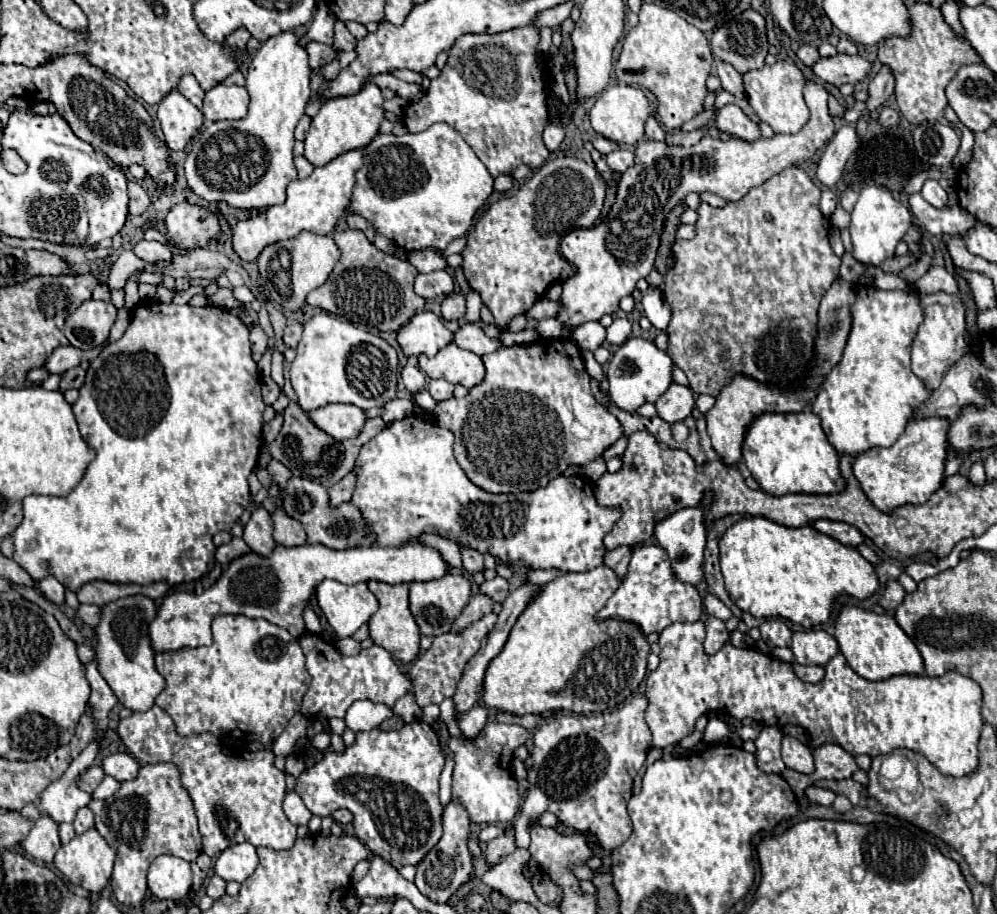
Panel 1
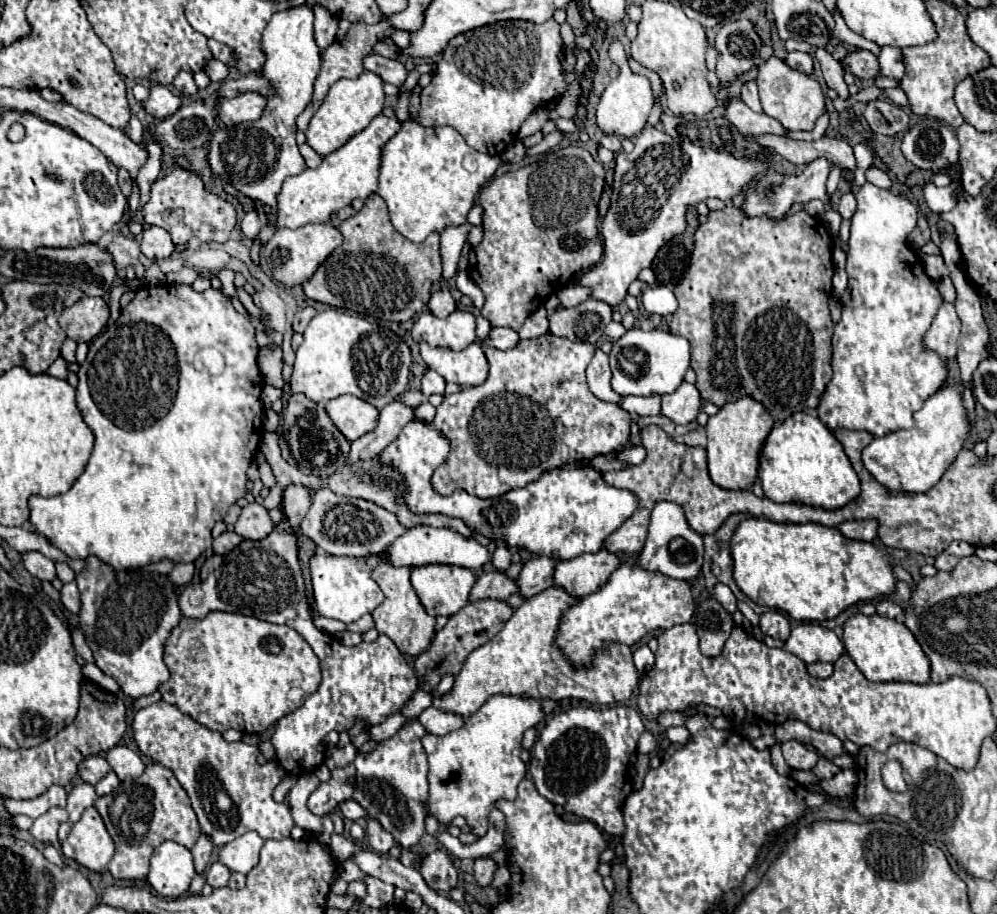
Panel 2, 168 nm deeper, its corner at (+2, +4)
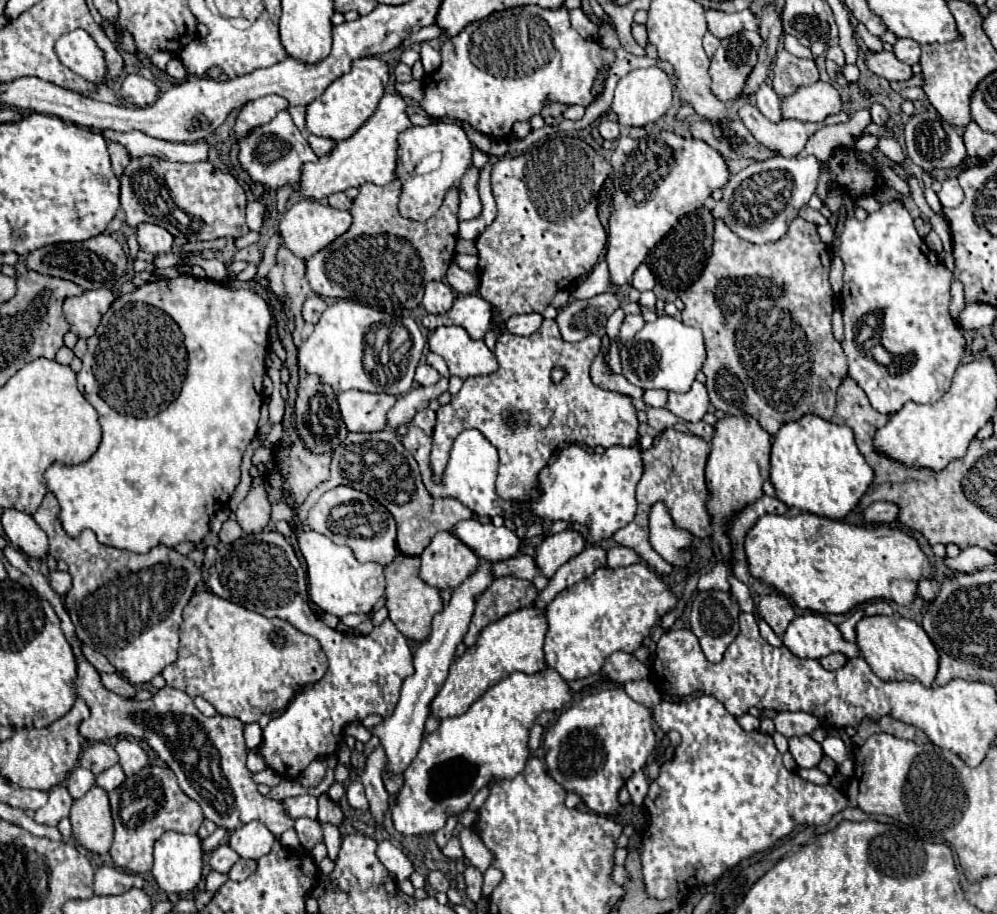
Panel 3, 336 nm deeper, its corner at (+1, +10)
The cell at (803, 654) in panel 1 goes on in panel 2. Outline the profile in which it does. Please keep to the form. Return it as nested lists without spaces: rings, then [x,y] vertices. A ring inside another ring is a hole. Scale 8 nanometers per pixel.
[[[801,623],[791,629],[791,637],[785,641],[785,651],[797,655],[805,663],[833,663],[845,653],[845,647],[831,629],[817,623]]]

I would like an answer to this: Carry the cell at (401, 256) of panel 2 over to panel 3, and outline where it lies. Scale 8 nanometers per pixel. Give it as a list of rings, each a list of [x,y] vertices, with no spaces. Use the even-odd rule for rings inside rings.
[[[394,179],[384,187],[372,183],[364,183],[360,187],[360,193],[350,207],[350,213],[354,217],[350,229],[306,261],[308,267],[306,277],[310,281],[310,287],[320,297],[352,299],[362,305],[370,305],[374,309],[394,315],[398,311],[418,307],[424,295],[424,285],[428,281],[440,281],[446,275],[446,269],[450,267],[456,255],[454,247],[458,239],[458,203],[460,203],[458,189],[448,189],[442,207],[428,221],[410,221],[398,213],[400,191],[402,185],[398,179]]]

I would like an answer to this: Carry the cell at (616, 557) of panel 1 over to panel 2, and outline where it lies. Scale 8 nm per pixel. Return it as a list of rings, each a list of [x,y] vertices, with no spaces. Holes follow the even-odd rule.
[[[601,549],[597,553],[585,553],[571,561],[557,561],[555,565],[555,585],[565,587],[571,595],[589,595],[609,579],[609,575],[619,567],[619,557]]]

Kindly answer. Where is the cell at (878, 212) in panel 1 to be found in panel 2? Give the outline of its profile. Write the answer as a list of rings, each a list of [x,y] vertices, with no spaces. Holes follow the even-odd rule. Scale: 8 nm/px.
[[[863,183],[855,197],[857,211],[847,243],[849,287],[843,295],[843,317],[833,333],[833,377],[817,415],[831,431],[869,431],[873,437],[883,437],[913,427],[913,413],[947,377],[947,365],[935,353],[921,349],[921,337],[943,299],[907,245],[907,235],[917,225],[917,207],[871,183]]]

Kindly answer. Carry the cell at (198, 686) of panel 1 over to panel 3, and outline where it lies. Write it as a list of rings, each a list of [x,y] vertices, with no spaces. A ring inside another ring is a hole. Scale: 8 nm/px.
[[[198,591],[184,607],[178,659],[174,665],[168,665],[162,675],[170,687],[180,689],[190,697],[204,697],[220,715],[236,717],[242,723],[254,723],[264,713],[284,709],[298,689],[320,681],[326,669],[328,659],[320,643],[314,637],[292,627],[288,621],[278,617],[270,619],[256,611],[248,611],[232,601],[226,601],[210,591]]]

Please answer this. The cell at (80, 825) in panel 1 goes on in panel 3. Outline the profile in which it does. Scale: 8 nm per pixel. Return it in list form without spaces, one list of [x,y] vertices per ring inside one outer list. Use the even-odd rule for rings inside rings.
[[[82,767],[72,769],[66,779],[66,787],[68,787],[72,799],[80,799],[92,785],[94,785],[94,775]]]

